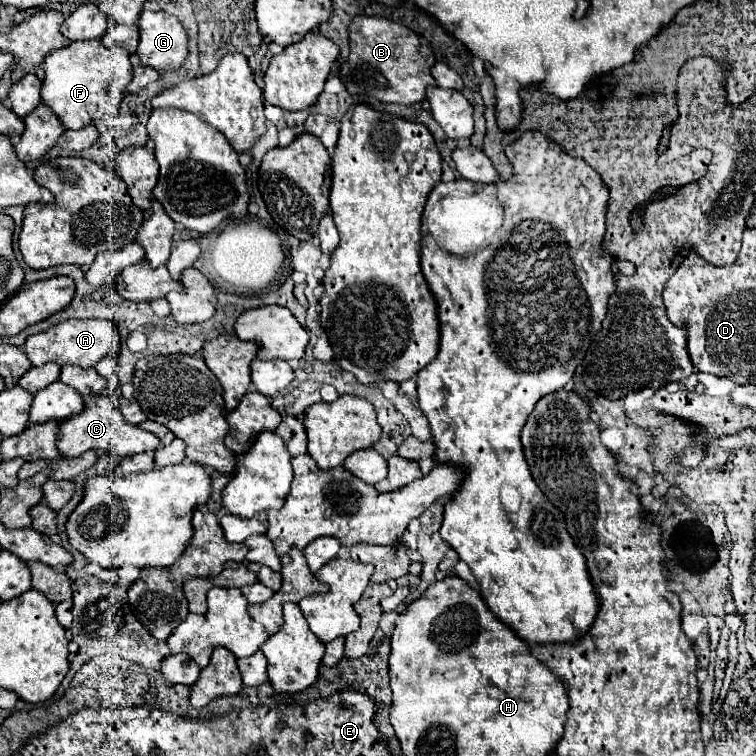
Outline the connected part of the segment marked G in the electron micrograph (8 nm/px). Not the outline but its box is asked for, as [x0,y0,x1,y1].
[126,10,188,92]

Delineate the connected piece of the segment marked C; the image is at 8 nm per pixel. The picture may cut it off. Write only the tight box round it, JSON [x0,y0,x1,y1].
[56,396,162,474]

